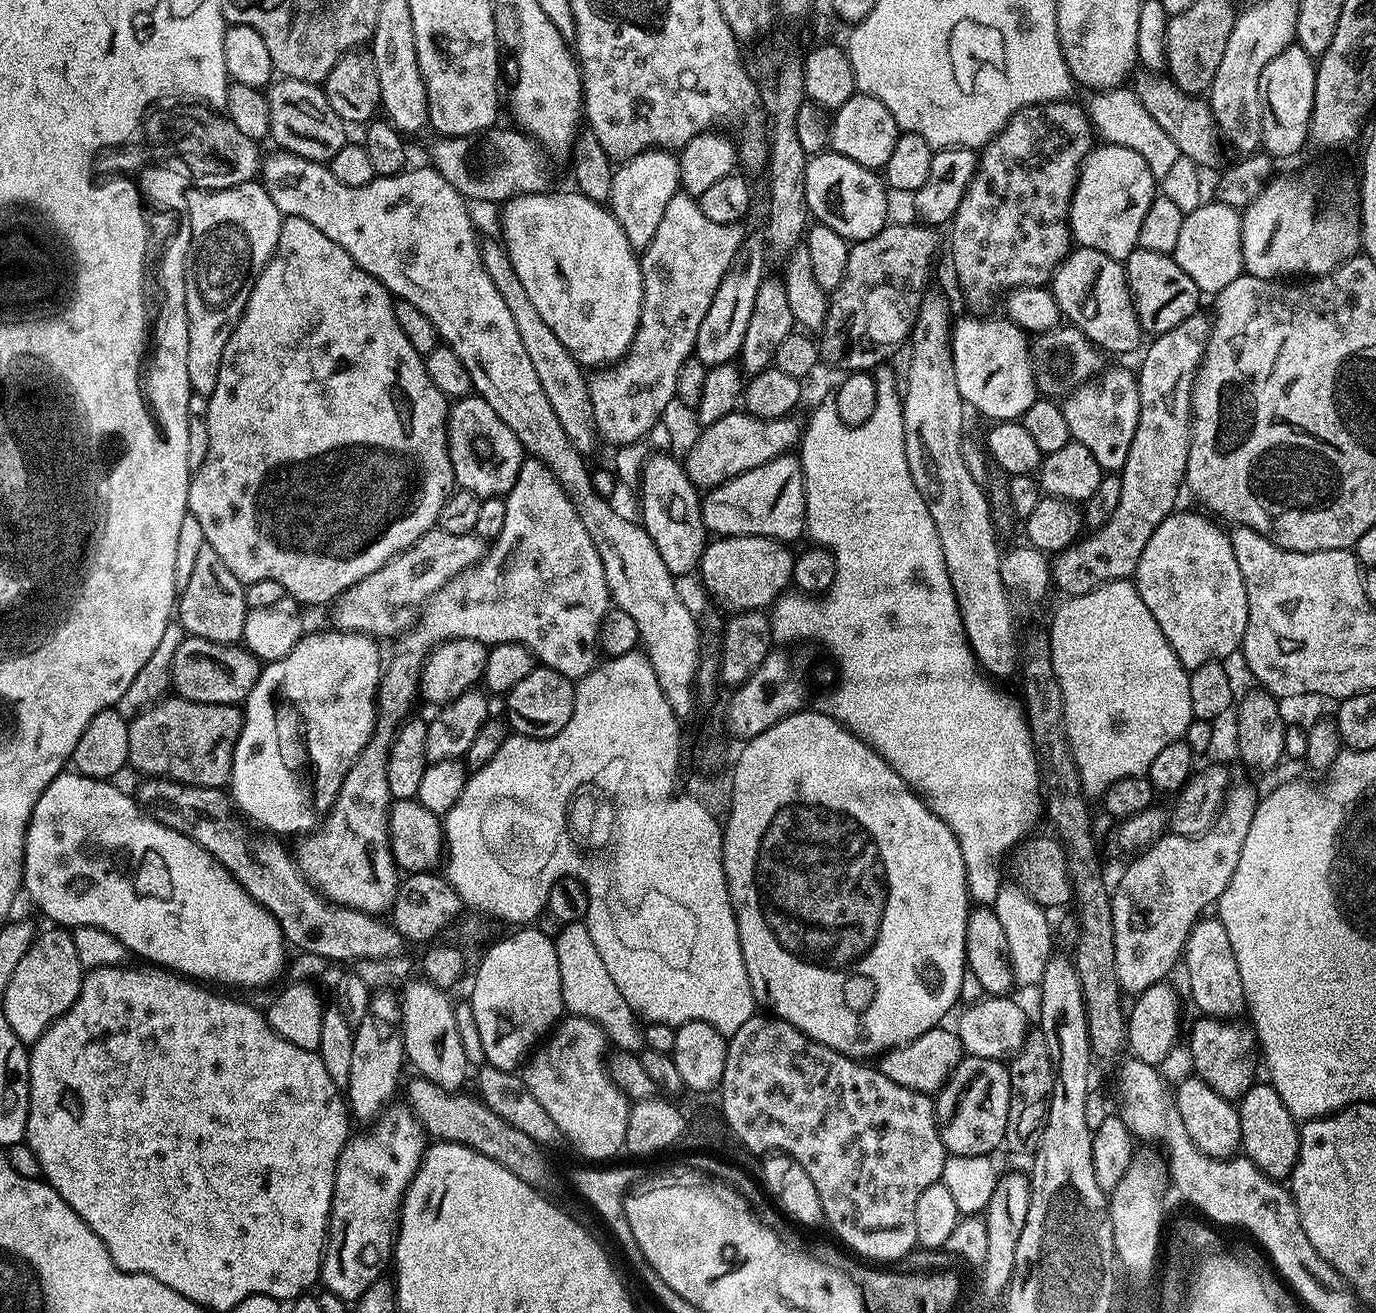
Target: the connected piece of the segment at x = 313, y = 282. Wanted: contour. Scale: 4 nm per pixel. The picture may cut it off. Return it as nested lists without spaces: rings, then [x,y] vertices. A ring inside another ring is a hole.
[[[284,216],[281,219],[276,248],[272,252],[272,257],[268,259],[268,265],[254,282],[254,290],[246,302],[242,318],[238,322],[238,326],[234,326],[234,330],[230,334],[230,342],[226,342],[226,350],[222,350],[222,366],[218,366],[218,382],[214,386],[214,394],[210,394],[207,398],[210,446],[206,450],[206,462],[202,462],[202,466],[195,468],[188,481],[188,511],[191,516],[198,518],[198,523],[202,525],[205,544],[214,546],[214,551],[217,552],[218,558],[222,558],[222,562],[226,562],[230,574],[234,574],[234,578],[238,578],[246,586],[254,582],[262,582],[262,578],[270,578],[274,582],[279,582],[284,587],[285,593],[301,606],[307,606],[307,604],[331,605],[341,592],[354,586],[354,582],[366,578],[366,574],[374,574],[374,570],[381,568],[387,560],[393,560],[395,556],[405,552],[411,544],[417,544],[424,536],[429,535],[433,531],[431,528],[435,529],[440,523],[442,506],[446,506],[452,493],[457,491],[458,485],[452,475],[451,467],[440,468],[442,453],[448,443],[450,400],[449,397],[442,394],[442,390],[438,390],[438,386],[434,386],[434,382],[430,382],[430,374],[426,374],[424,357],[418,354],[418,350],[414,350],[414,346],[410,346],[410,338],[406,338],[406,334],[402,332],[402,326],[398,324],[396,317],[396,305],[392,293],[384,287],[384,283],[378,278],[366,274],[366,270],[362,270],[362,266],[358,266],[358,262],[354,262],[354,258],[350,258],[350,254],[346,254],[346,250],[342,250],[342,246],[338,246],[338,242],[330,242],[330,238],[326,238],[326,234],[322,234],[322,230],[318,230],[318,226],[310,226],[310,222],[306,222],[306,218]]]

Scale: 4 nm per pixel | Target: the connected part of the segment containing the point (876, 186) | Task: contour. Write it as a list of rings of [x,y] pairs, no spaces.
[[[837,152],[815,153],[805,168],[805,202],[809,213],[819,223],[830,226],[843,240],[865,240],[881,232],[890,220],[888,196],[890,192],[885,181],[873,169],[858,166],[858,162]]]

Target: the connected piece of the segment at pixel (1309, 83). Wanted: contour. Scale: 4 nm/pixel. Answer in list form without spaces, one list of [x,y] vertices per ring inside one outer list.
[[[1293,42],[1278,58],[1273,58],[1262,70],[1262,148],[1273,158],[1292,156],[1304,143],[1309,143],[1316,89],[1316,64],[1305,48]]]

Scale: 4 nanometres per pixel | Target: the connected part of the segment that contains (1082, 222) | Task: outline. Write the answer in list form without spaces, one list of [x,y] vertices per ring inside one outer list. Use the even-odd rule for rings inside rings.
[[[1117,144],[1101,145],[1093,147],[1080,168],[1068,221],[1079,247],[1102,250],[1102,254],[1124,262],[1138,246],[1142,218],[1146,218],[1146,210],[1150,210],[1158,195],[1158,178],[1142,154]]]

